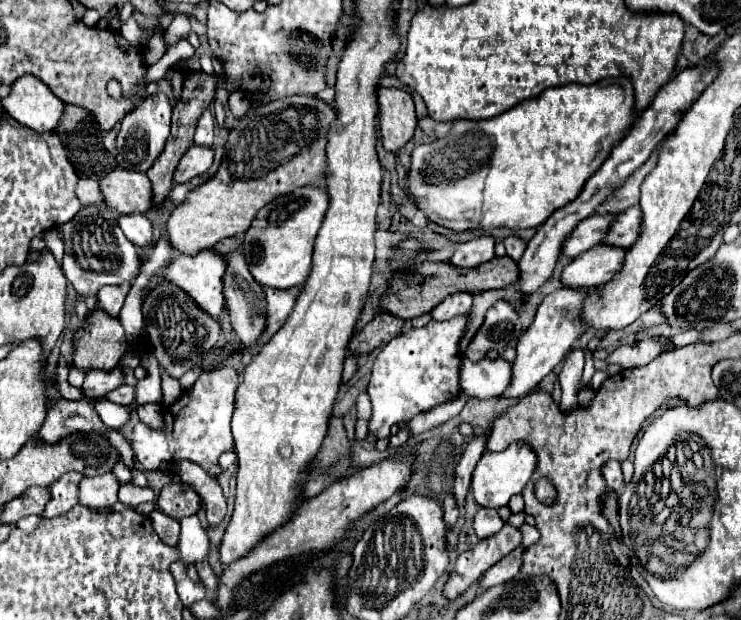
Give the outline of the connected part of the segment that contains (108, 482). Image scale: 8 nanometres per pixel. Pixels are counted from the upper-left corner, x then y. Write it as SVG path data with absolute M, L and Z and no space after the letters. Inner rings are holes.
M112 472L100 474L94 478L84 476L78 486L78 502L86 508L110 508L116 504L118 494L118 480Z

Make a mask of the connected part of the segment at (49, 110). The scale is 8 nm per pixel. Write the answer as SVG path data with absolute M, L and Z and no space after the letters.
M26 74L12 84L2 108L34 132L52 132L60 122L64 104L40 78Z

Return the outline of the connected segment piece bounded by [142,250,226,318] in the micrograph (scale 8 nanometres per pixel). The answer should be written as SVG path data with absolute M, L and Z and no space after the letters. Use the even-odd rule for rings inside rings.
M204 250L204 252L198 252L196 256L178 256L176 260L172 260L166 268L162 268L158 274L152 276L150 284L144 288L144 298L160 284L160 282L168 282L168 284L174 284L178 286L182 292L186 292L192 302L202 310L206 312L208 316L212 318L218 318L220 312L224 310L224 294L222 294L222 276L226 272L226 264L224 264L224 256L220 254L214 254L210 250Z

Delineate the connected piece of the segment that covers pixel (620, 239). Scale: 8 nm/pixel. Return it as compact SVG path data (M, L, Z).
M630 206L624 212L616 214L610 222L610 230L604 236L602 244L616 246L616 248L628 248L636 242L636 236L640 232L640 208Z

